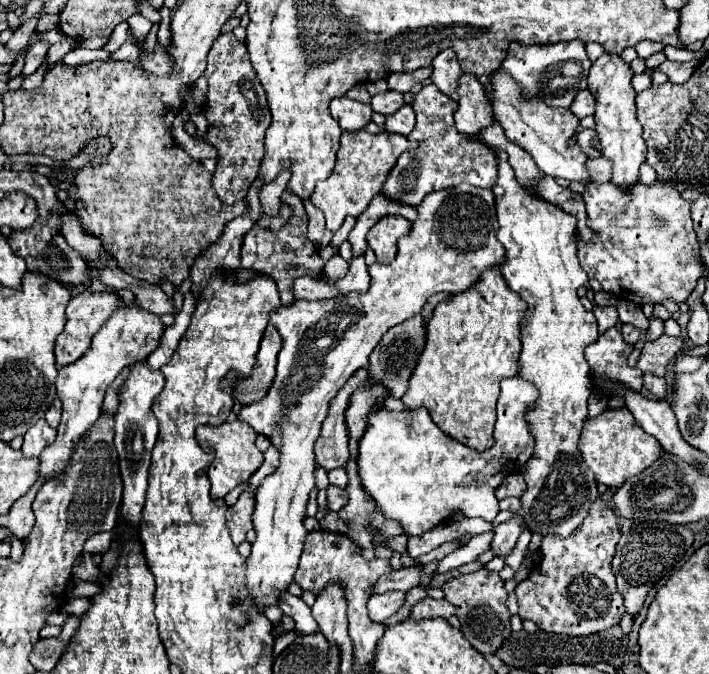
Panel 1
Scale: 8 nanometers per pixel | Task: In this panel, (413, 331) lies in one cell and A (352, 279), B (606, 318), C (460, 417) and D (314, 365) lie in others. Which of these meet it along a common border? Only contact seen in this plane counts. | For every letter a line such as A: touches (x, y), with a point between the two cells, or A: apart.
A: apart
B: apart
C: touches (417, 362)
D: touches (381, 338)

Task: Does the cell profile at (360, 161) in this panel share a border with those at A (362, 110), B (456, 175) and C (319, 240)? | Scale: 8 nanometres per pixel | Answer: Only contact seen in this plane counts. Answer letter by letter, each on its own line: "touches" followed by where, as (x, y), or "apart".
A: touches (353, 131)
B: touches (393, 166)
C: touches (322, 214)

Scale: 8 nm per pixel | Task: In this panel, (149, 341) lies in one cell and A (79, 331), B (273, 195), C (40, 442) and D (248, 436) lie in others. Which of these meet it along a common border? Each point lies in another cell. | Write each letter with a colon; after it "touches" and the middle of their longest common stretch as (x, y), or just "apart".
A: touches (92, 337)
B: apart
C: touches (49, 444)
D: apart

